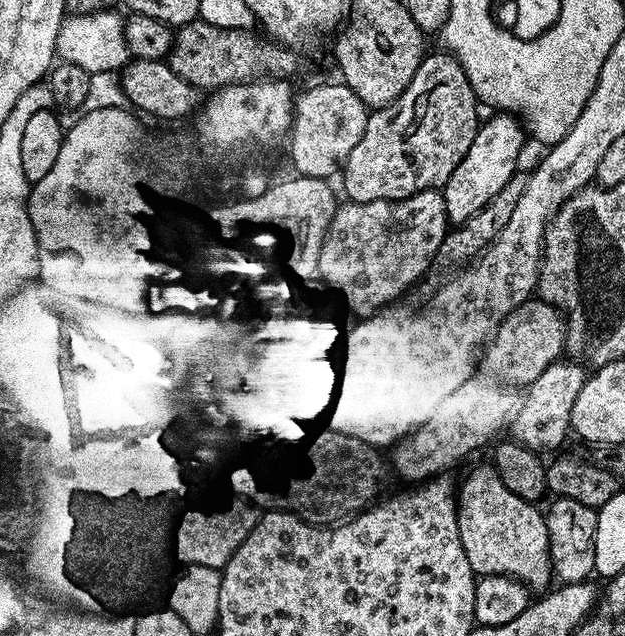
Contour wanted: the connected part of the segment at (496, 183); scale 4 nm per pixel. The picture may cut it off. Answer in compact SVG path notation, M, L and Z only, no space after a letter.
M497 112L494 115L494 118L486 122L484 119L478 125L475 140L471 140L471 148L467 148L463 160L459 160L455 172L451 172L445 181L445 215L450 223L466 222L475 216L475 212L479 212L479 208L483 208L483 204L487 204L491 196L495 196L495 192L499 192L499 188L503 188L503 184L507 184L507 180L518 173L517 157L525 146L525 138L527 142L527 131L512 113Z

